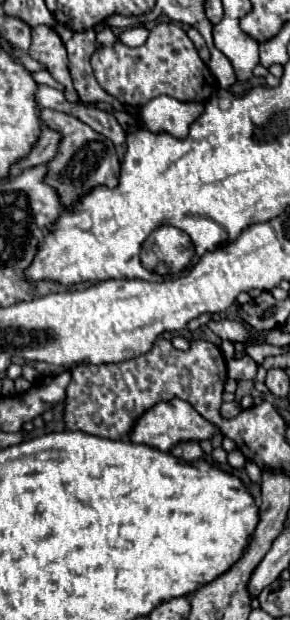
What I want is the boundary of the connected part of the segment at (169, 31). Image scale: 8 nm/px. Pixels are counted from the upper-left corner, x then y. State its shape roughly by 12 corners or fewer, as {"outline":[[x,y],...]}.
{"outline":[[182,26],[92,54],[96,80],[138,108],[160,94],[206,102],[218,90]]}

